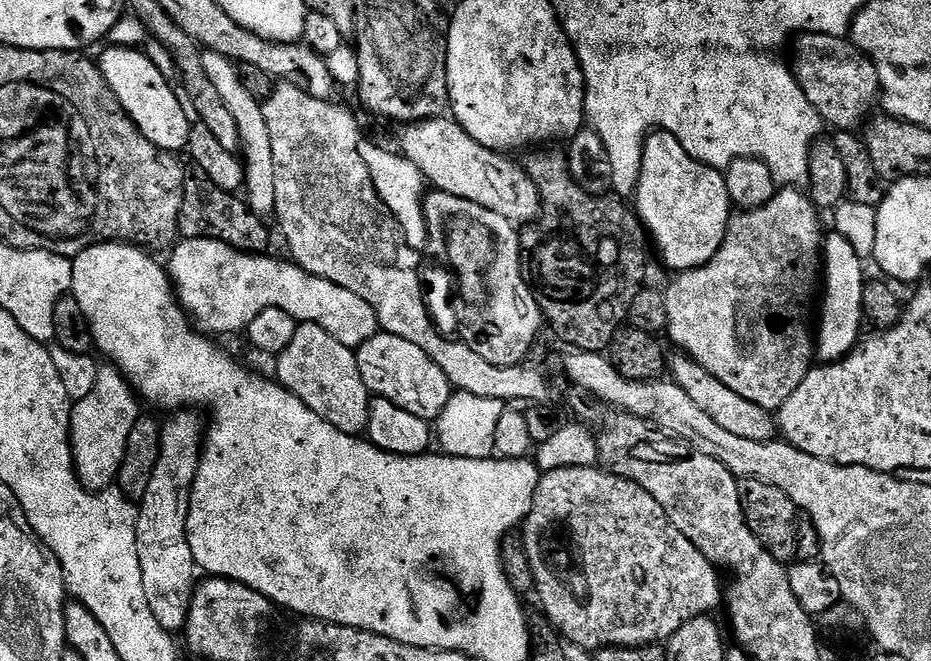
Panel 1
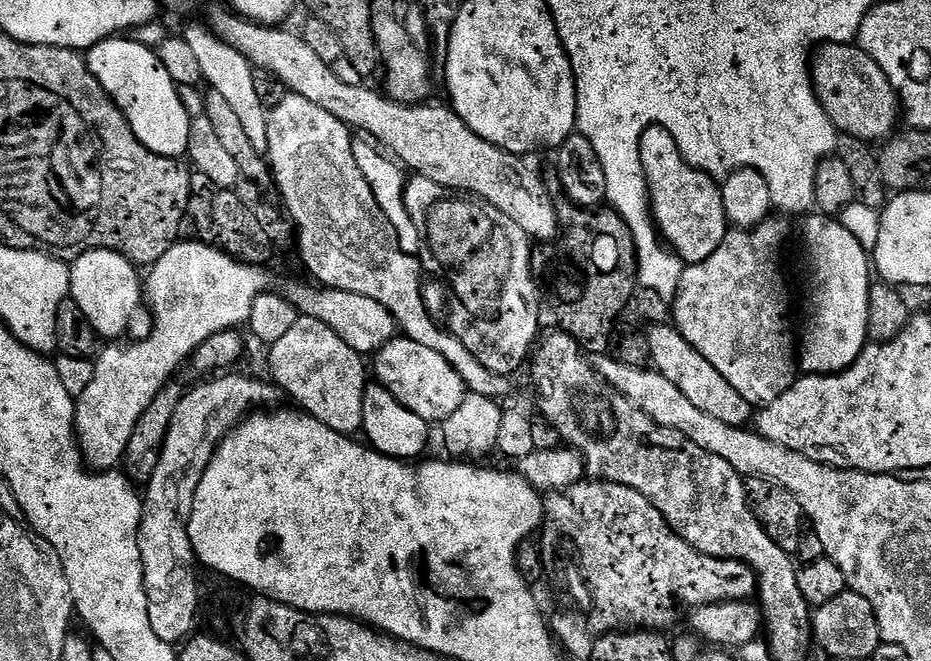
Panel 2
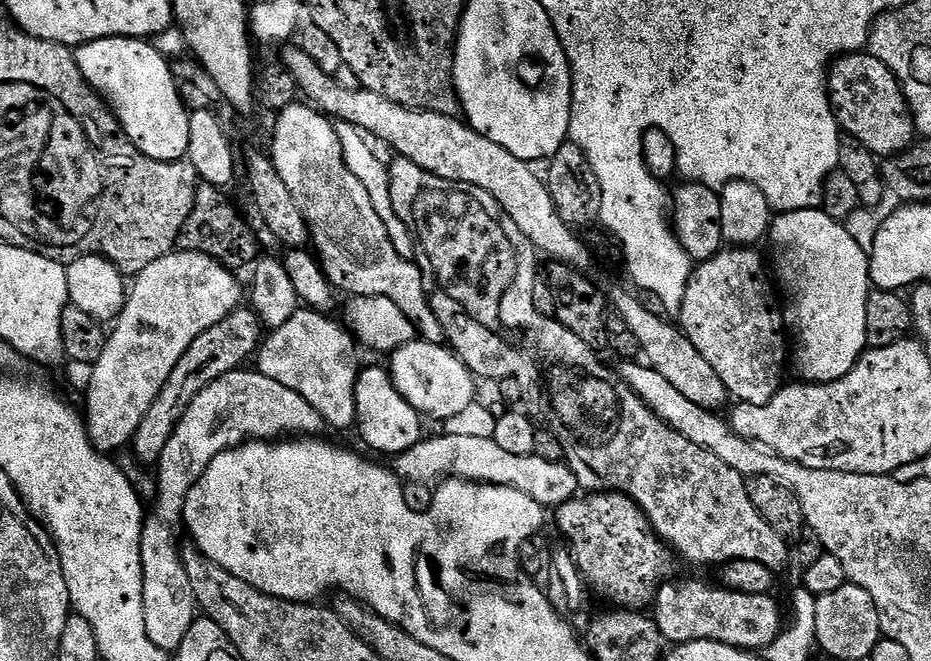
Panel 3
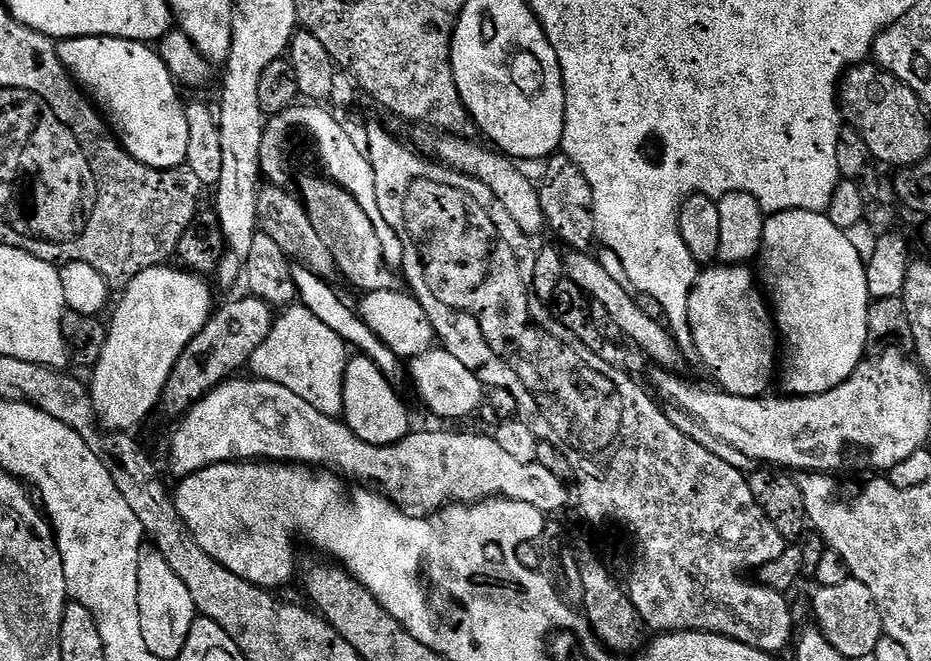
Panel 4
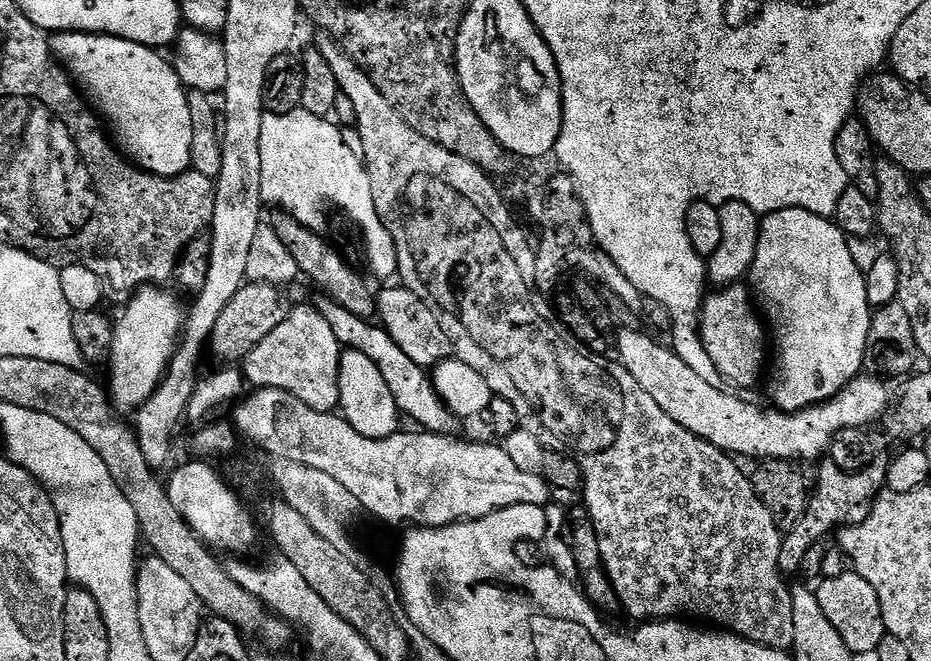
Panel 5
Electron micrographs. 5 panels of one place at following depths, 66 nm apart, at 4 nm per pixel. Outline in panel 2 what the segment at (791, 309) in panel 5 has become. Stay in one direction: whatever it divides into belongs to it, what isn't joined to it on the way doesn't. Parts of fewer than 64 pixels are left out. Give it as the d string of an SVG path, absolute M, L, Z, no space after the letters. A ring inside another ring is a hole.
M812 214L805 220L808 220L804 224L804 256L808 259L808 329L798 340L798 368L809 376L829 376L849 368L869 343L868 290L874 283L870 275L870 253L862 250L861 244L846 231L839 219Z

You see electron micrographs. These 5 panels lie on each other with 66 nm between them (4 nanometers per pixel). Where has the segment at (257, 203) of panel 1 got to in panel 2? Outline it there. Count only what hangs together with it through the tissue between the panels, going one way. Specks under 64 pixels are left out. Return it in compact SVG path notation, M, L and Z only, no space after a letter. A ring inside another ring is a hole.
M204 22L190 25L184 32L184 40L188 43L188 48L192 51L192 56L196 59L196 64L200 67L205 82L209 84L207 87L213 92L222 94L222 98L226 98L226 103L242 122L246 135L250 138L250 143L261 154L267 153L269 109L262 102L262 98L258 98L256 72L251 62L242 54L238 54L238 50L234 50L234 46L226 46L226 42L220 39Z

